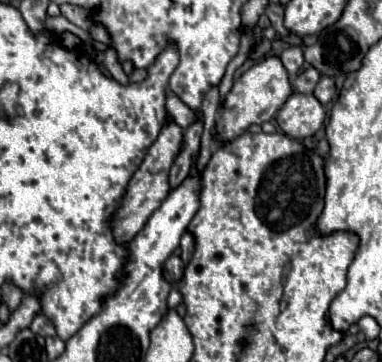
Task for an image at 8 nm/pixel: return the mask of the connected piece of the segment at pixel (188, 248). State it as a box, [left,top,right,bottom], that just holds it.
[180,231,195,264]

